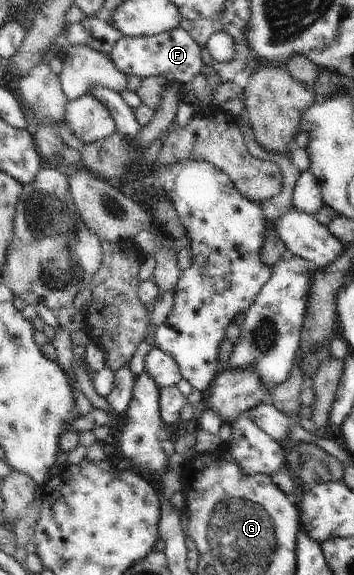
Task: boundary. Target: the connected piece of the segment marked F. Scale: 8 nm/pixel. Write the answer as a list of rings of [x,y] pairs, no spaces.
[[[180,26],[148,37],[122,36],[109,56],[115,66],[128,75],[138,75],[142,78],[165,75],[176,78],[183,88],[194,81],[194,77],[199,74],[204,64],[200,46]]]

